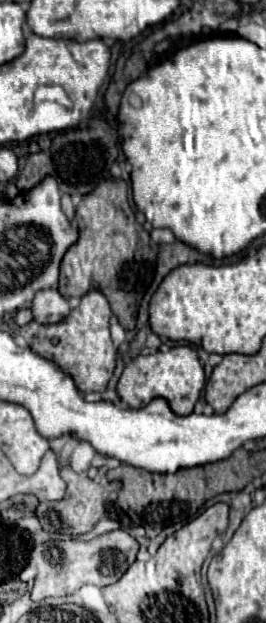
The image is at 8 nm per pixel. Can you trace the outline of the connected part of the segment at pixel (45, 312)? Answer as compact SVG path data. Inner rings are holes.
M54 288L40 290L34 296L34 320L48 324L48 322L60 322L70 312L68 300Z

